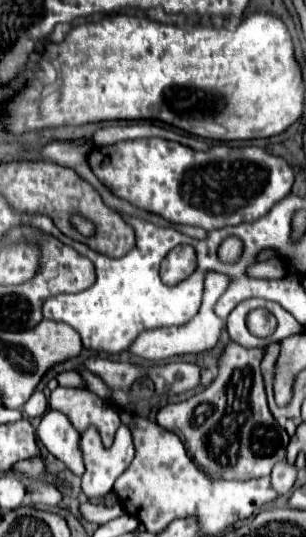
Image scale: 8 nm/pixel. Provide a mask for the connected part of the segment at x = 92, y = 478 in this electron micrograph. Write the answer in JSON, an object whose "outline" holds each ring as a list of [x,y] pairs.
{"outline":[[[91,425],[81,433],[79,439],[79,449],[83,453],[83,463],[85,463],[85,475],[81,477],[81,487],[85,495],[107,495],[113,489],[113,483],[117,477],[127,469],[131,459],[135,456],[135,447],[129,427],[121,425],[115,433],[115,443],[111,449],[103,449],[101,445],[101,435],[99,431]]]}

